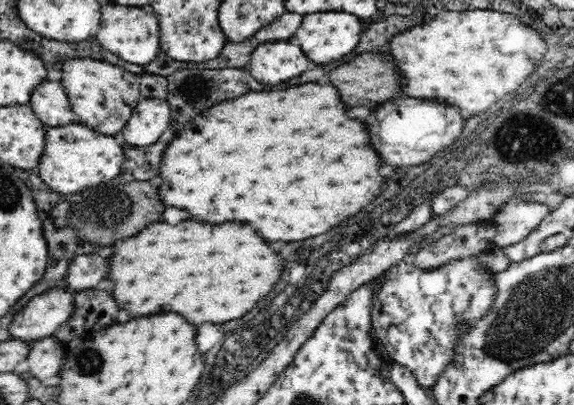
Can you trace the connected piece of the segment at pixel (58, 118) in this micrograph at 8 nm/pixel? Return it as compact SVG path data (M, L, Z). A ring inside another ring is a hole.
M58 81L40 83L32 93L30 105L36 117L50 127L60 127L64 123L80 123L80 119L76 119L76 113L68 103L66 91Z

